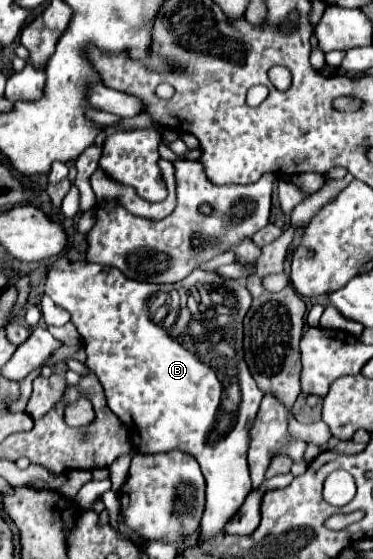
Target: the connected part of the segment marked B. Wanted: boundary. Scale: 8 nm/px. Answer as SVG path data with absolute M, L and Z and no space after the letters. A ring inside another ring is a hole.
M58 256L48 266L44 288L47 296L70 312L72 322L76 324L86 344L86 366L102 382L108 408L118 418L122 418L124 424L128 424L128 434L134 448L140 450L140 454L182 450L198 460L206 478L206 510L202 516L200 540L204 542L224 534L224 526L232 520L232 516L236 516L248 492L252 490L246 462L248 432L264 396L264 392L260 392L252 380L248 364L244 364L242 318L250 310L252 302L244 282L224 278L214 270L194 270L188 278L176 284L150 284L130 280L118 268L92 264L86 260L72 262L66 256ZM158 312L164 314L162 320L156 318ZM234 380L240 386L242 400L238 410L232 412L230 424L226 426L220 424L222 394Z

